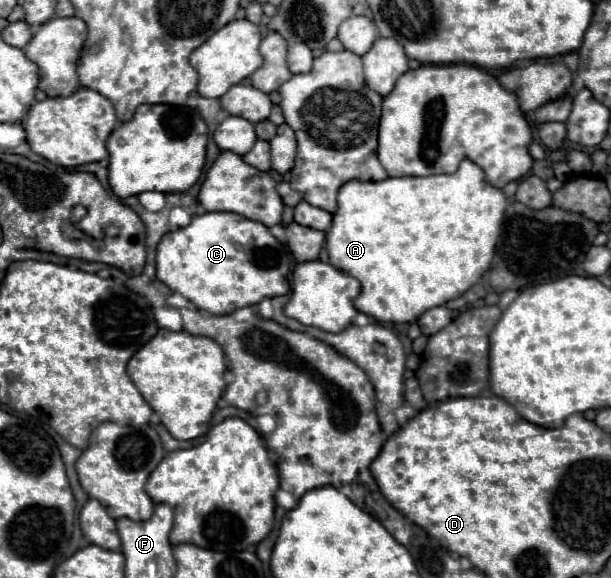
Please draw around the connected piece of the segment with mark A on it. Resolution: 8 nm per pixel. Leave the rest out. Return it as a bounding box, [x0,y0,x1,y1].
[326,158,508,322]

